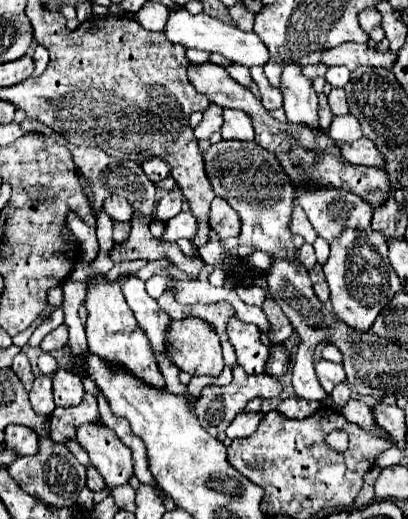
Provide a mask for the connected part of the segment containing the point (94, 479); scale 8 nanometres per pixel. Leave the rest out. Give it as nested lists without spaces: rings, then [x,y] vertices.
[[[89,463],[89,467],[87,467],[87,487],[89,487],[93,493],[105,489],[105,481],[103,481],[101,473],[99,473],[91,463]]]

